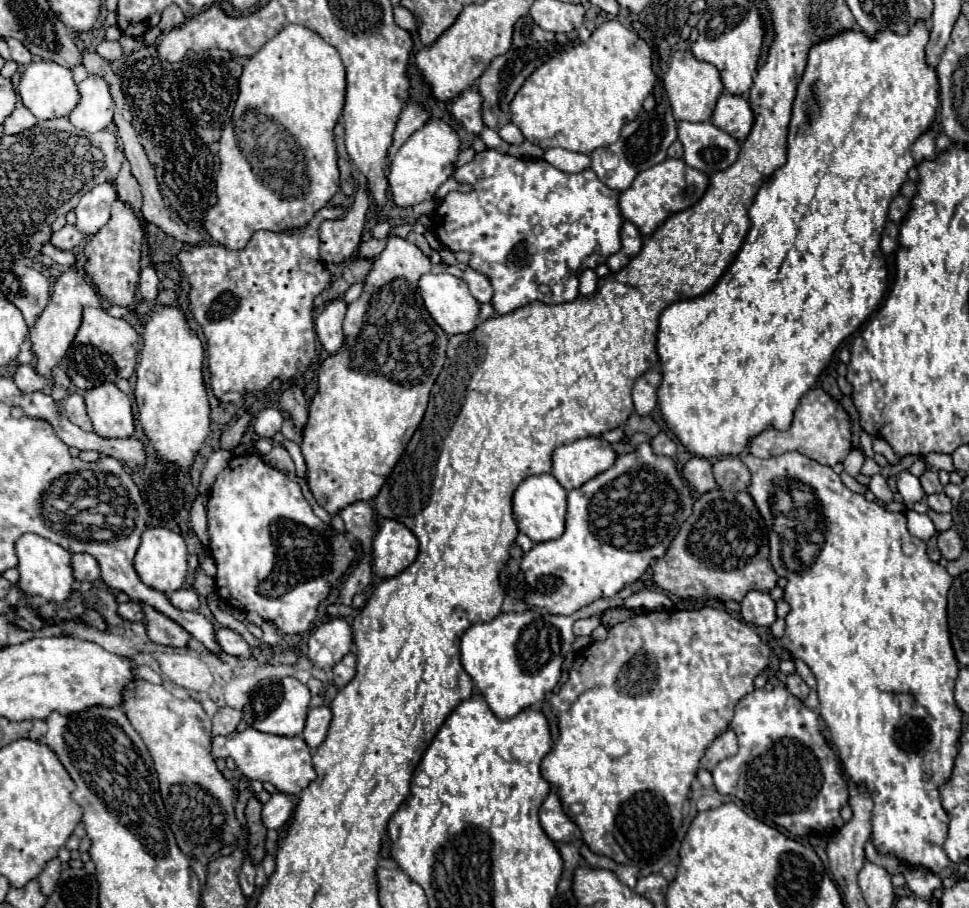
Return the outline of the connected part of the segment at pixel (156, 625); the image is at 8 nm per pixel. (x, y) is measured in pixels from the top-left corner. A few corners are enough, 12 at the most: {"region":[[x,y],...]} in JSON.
{"region":[[147,604],[149,638],[155,644],[187,648],[189,632]]}

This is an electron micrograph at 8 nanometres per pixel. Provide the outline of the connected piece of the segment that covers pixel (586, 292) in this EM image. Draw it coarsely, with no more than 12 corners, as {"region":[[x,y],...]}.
{"region":[[593,270],[579,274],[579,294],[591,296],[597,288]]}

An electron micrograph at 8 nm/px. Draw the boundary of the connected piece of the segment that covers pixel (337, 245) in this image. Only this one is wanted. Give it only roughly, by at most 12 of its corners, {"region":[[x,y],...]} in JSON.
{"region":[[361,184],[341,220],[321,224],[321,258],[343,262],[357,250],[369,202]]}

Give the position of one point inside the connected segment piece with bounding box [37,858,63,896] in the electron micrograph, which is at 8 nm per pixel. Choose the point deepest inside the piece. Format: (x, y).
(48, 879)

